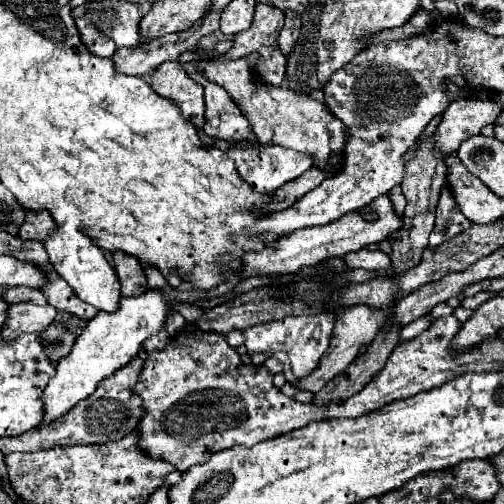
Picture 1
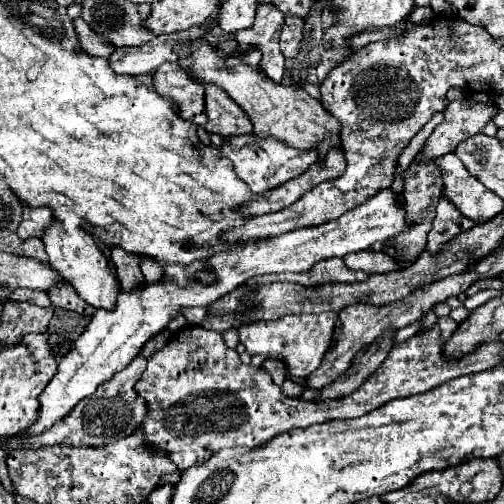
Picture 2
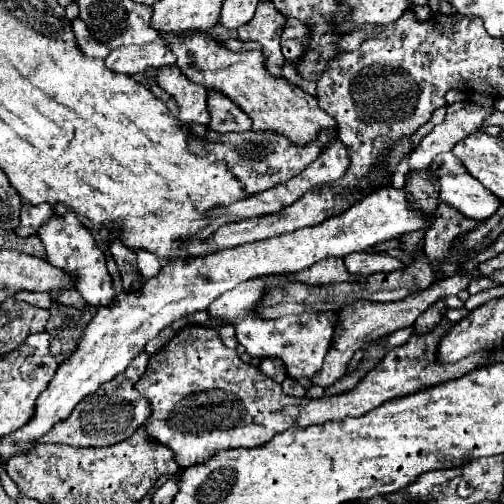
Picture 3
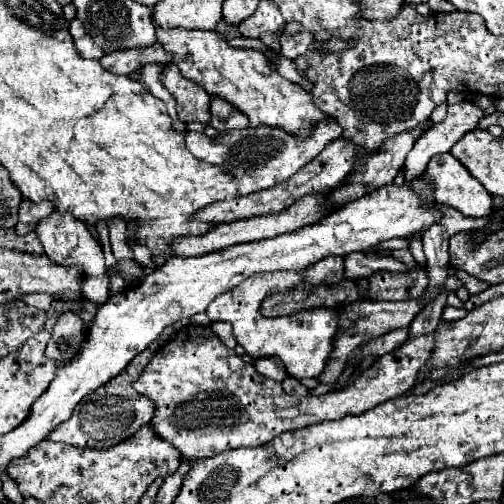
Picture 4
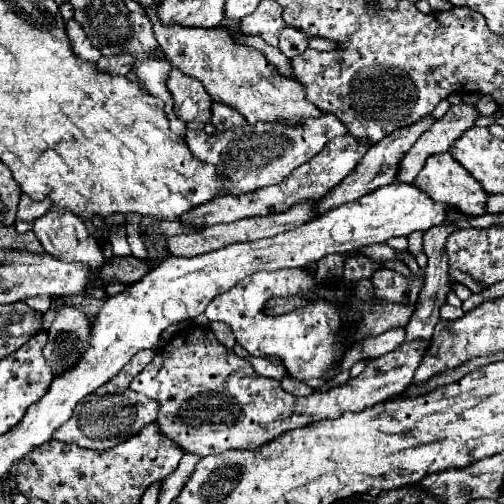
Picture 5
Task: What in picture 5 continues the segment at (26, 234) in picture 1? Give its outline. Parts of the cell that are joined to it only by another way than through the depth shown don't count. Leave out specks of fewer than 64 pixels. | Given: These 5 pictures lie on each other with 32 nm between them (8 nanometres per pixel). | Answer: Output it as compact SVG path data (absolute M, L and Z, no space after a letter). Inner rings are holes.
M22 194L22 200L20 200L20 204L18 204L18 218L16 218L16 232L18 234L24 234L24 232L28 232L28 230L32 230L32 224L40 218L40 216L44 216L48 210L52 208L52 200L40 200L40 202L36 202L36 200L32 200L32 198L28 198L26 194Z

